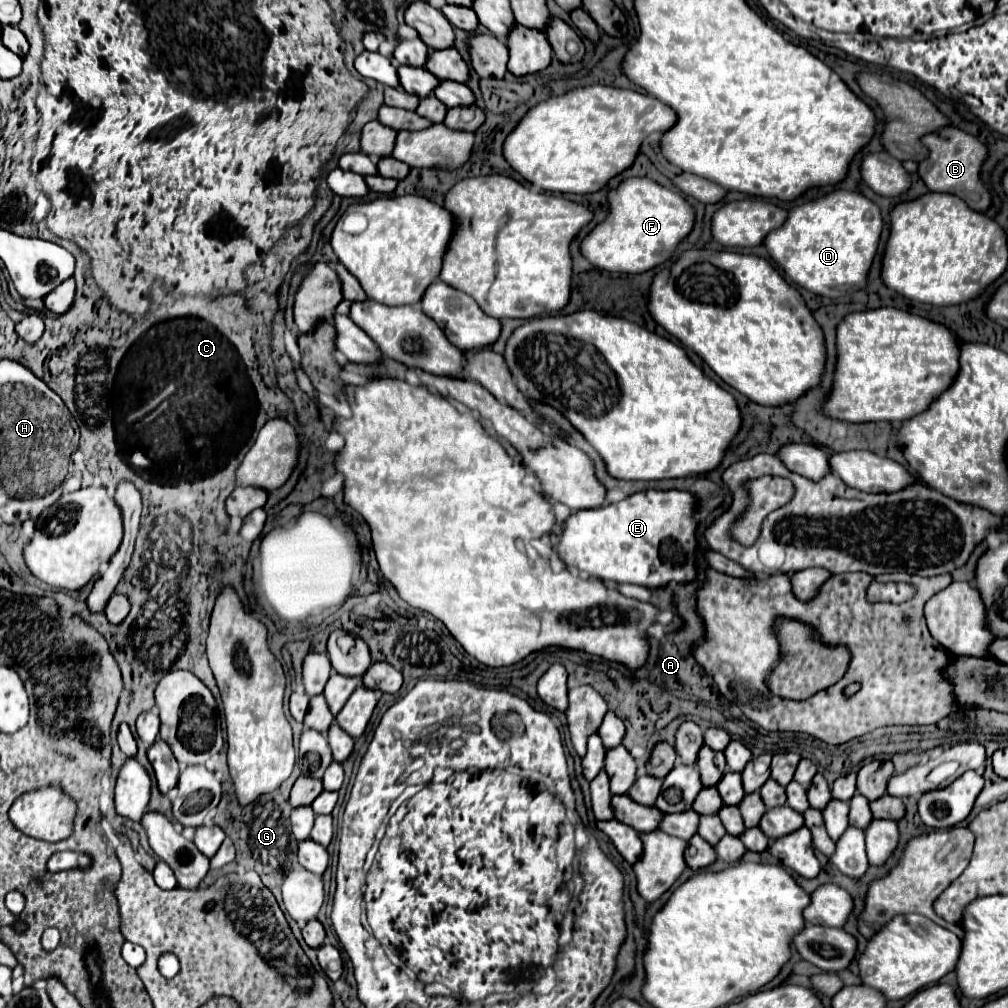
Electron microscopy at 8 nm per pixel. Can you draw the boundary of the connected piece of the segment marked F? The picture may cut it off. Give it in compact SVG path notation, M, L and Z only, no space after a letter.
M625 178L607 192L607 214L605 218L581 240L581 254L597 268L607 272L639 274L665 262L675 246L689 234L693 226L693 208L675 190L659 186L649 178Z

